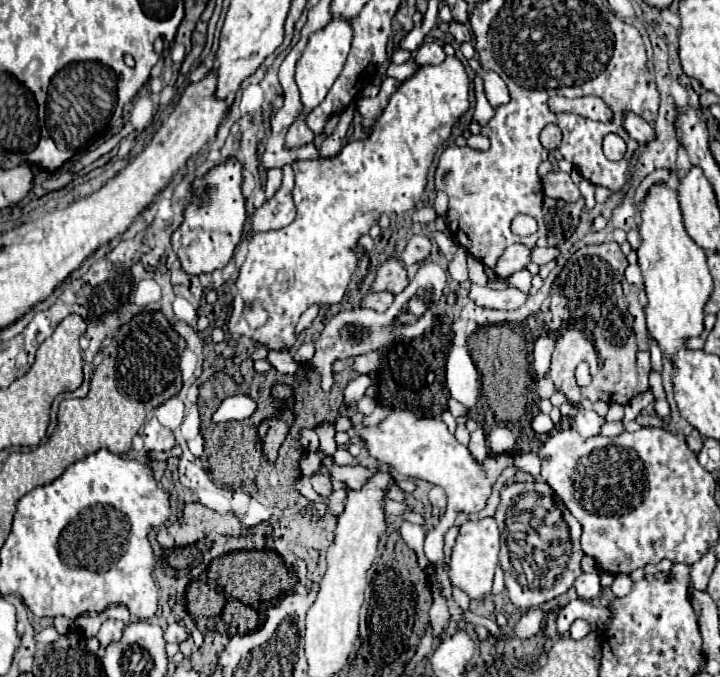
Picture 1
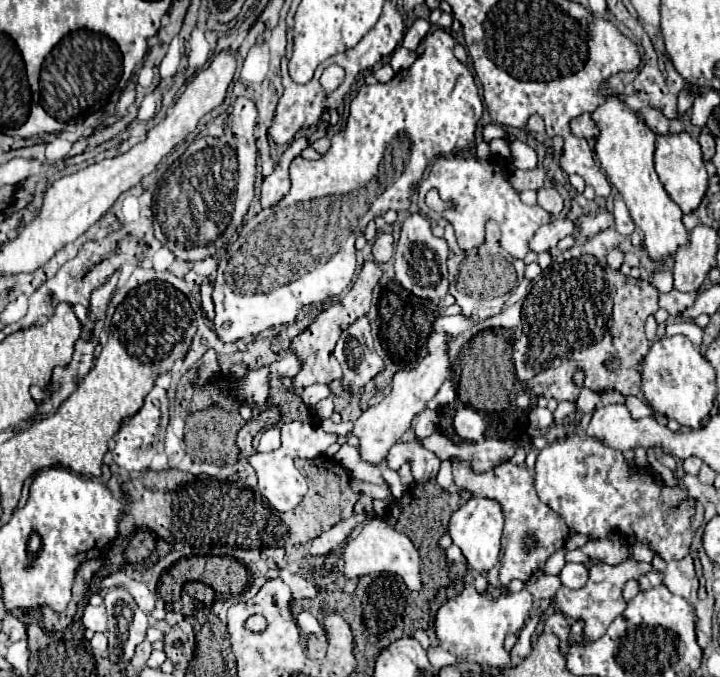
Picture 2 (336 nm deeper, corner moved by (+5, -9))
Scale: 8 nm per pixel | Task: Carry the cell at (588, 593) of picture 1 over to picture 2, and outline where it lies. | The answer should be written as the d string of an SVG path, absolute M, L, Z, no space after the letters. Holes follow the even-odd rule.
M565 564L561 574L559 574L559 578L561 578L561 584L565 588L579 590L579 588L583 588L587 584L589 570L583 564Z

